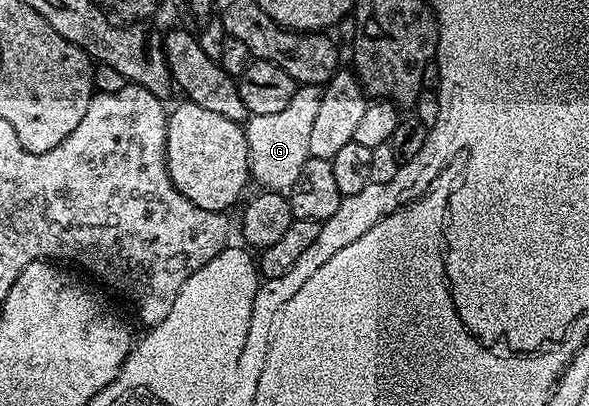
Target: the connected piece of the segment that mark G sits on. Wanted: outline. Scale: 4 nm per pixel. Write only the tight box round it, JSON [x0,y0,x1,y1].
[243,86,323,193]

